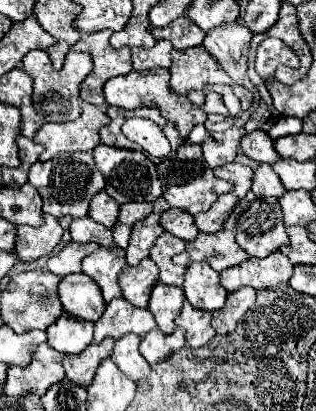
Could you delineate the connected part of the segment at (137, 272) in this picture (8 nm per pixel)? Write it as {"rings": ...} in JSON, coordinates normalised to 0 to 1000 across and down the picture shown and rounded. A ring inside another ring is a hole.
{"rings":[[[478,628],[446,633],[446,642],[427,652],[396,647],[389,662],[377,667],[377,696],[389,706],[389,725],[408,730],[421,745],[465,749],[497,676],[503,676],[503,657]]]}

